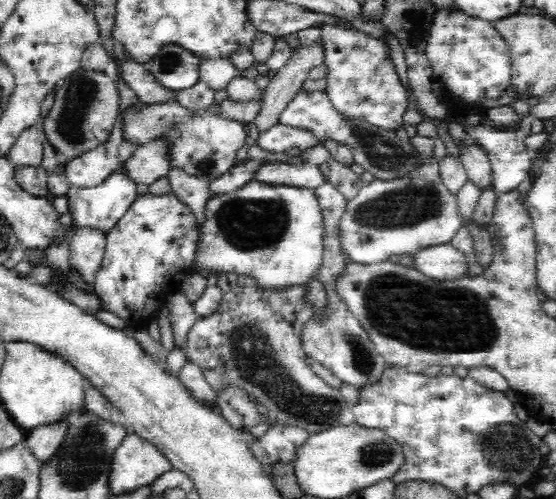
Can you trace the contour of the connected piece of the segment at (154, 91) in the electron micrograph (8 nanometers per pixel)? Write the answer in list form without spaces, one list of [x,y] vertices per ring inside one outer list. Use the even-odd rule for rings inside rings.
[[[122,50],[120,63],[121,65],[118,67],[119,78],[133,89],[141,102],[157,104],[176,99],[176,93],[157,83],[157,79],[150,73],[146,65],[122,57]]]

